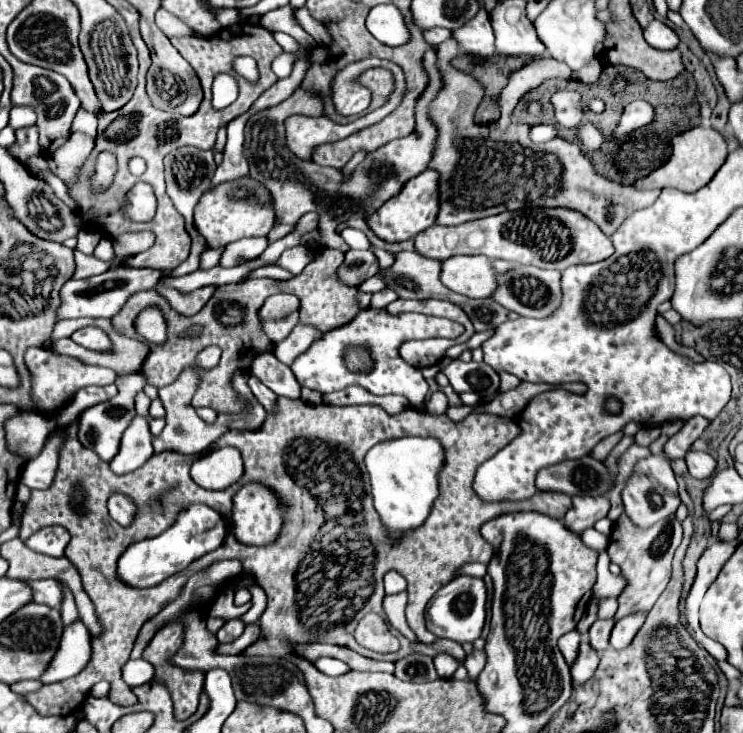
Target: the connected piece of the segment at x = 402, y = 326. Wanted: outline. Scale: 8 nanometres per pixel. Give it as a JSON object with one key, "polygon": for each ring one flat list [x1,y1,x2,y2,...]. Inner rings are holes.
{"polygon":[[365,307,351,323,333,329,325,333,325,337,313,347,309,347,301,357,295,359,291,365,297,381,301,387,315,389,319,393,331,393,345,389,349,385,361,385,367,391,375,395,403,395,409,399,411,407,421,409,429,391,429,385,425,377,421,375,419,369,411,367,399,357,399,345,405,339,423,339,423,337,457,337,461,335,463,327,455,321,443,319,443,317,427,317,427,315,417,315,417,313,403,313,403,315,389,315,385,309,371,309],[361,345,369,351,373,359,373,371,369,373,353,373,345,367,345,349]]}

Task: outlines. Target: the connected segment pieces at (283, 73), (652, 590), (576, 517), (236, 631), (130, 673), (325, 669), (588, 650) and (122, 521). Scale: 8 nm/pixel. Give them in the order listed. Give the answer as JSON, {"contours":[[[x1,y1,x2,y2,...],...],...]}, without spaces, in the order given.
{"contours":[[[283,53,283,55,279,55,279,57,273,61,273,71,275,71,275,75,277,75,279,79,283,79,283,77,289,77,289,75,291,75,293,59,295,59,293,55]],[[625,513,615,521,609,541,609,557,613,563,621,567,621,575,627,577,629,585,619,595,619,609,613,621,619,621,631,613,647,613,649,607,653,607,653,603,657,601,657,597,661,595,671,577,671,559,681,543,681,535,681,523,675,517,663,519,649,529,635,527]],[[573,497,573,507,563,517,567,529,583,533,587,527,593,527,597,519,605,517,609,511,607,497]],[[237,617,237,619,231,619,231,621,225,621,225,625,217,631,217,641,219,643,229,643,233,639,237,639,245,629,245,623]],[[137,659,137,661,127,661,125,667,123,667,123,681,129,685,129,687,135,687,135,685,143,685,147,683,151,677,153,677,155,669,149,661,145,659]],[[321,657,321,659,317,659,317,661,315,661,315,667,317,667,321,673,325,673,325,675,343,675,343,673,351,671,347,663,339,661,339,659,331,659,331,657]],[[587,639,581,641,579,653,575,663,571,665,571,677,573,677,573,687,579,687,581,683,587,683,593,673,597,671,599,665,599,653,593,651,593,647,587,643]],[[113,494,108,500,108,511,113,520,121,526,129,526,137,512,133,501,122,494]]]}

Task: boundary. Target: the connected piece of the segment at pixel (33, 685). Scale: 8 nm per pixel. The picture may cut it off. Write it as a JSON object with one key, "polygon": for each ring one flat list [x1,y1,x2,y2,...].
{"polygon":[[19,681,19,683,13,683,11,689,19,695,29,695,29,693,35,693,41,689,41,681]]}

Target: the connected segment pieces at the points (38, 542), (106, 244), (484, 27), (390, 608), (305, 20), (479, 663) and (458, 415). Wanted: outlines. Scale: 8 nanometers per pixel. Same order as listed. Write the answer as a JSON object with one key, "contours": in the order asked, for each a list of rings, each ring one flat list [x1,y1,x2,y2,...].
{"contours":[[[59,525,43,527,25,541,25,545,30,549,53,557,64,556,67,543,69,543,69,533,65,527,59,527]],[[101,237,98,245,94,250,94,255,101,260,111,260,113,257,111,239,108,237]],[[479,11,475,19,453,31,453,39,457,39,461,53,479,57,491,57,495,53,495,35,487,11]],[[401,591,401,593,395,593,395,595,387,595,383,599,383,609,387,613,389,623,395,625,395,627,399,627,399,631,407,639,415,641,415,633,409,629,409,625,405,621,405,605,407,605,407,591]],[[301,7,301,9,297,9,295,11,295,17,297,17,297,21,299,21,299,25,317,41,317,45,331,45,331,35,329,35,329,31,325,29,325,25,323,23,317,23,311,15,309,15,309,11,305,9,305,7]],[[473,649,473,653,467,655,467,659,463,661,471,679,475,679,483,671,485,663,487,663,487,655,485,655,485,651,479,651,479,649]],[[479,401,475,406,466,406,466,405,461,405,461,406,450,406,447,411,446,415,453,421,459,422,462,421,466,416,468,416,474,408,478,405,481,405,483,401]]]}

